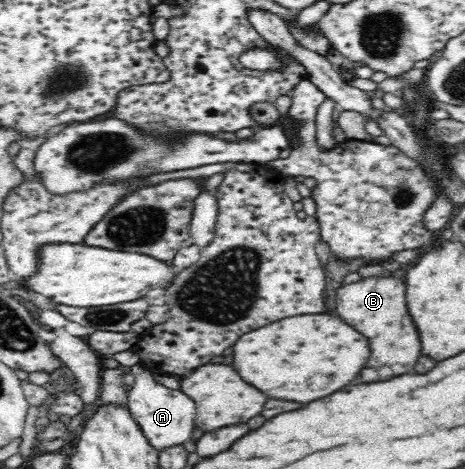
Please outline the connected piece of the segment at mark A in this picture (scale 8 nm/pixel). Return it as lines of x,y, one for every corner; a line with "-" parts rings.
141,364
131,367
134,375
133,386
128,390
128,401
131,416
139,424
149,444
155,449
163,450
169,446
184,444
192,438
196,417
195,401
181,389
167,388
155,380
153,373
144,369

